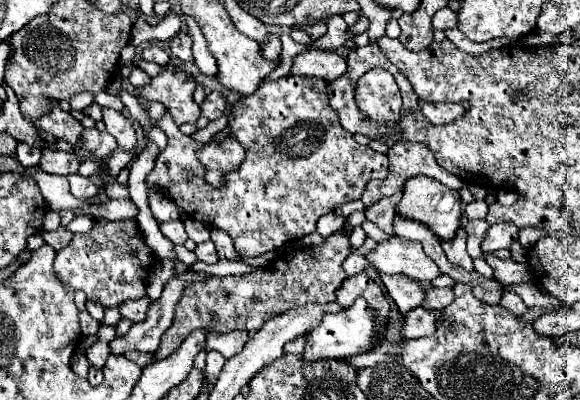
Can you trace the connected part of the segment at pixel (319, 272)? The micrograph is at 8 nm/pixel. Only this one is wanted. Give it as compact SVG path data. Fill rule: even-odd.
M340 231L340 233L334 233L334 235L330 235L330 237L326 237L326 241L324 241L324 245L322 247L314 247L314 249L290 249L290 261L288 261L288 257L284 255L280 255L280 257L276 257L274 261L272 261L272 269L270 267L264 267L264 269L260 269L260 271L256 271L256 273L248 273L248 275L228 275L228 277L212 277L212 279L208 279L208 281L204 281L202 285L190 285L188 289L184 289L184 297L180 299L180 305L176 305L176 317L174 317L174 323L172 323L172 327L162 335L162 341L160 341L160 345L158 345L158 349L154 351L154 359L152 359L152 363L156 363L156 361L162 361L162 359L166 359L168 355L172 355L178 347L180 347L180 343L188 337L188 333L192 333L194 329L200 329L200 327L204 327L204 329L208 329L208 331L236 331L236 329L246 329L246 331L258 331L262 325L264 325L264 321L268 321L268 319L272 319L272 317L276 317L276 315L280 315L280 313L284 313L284 311L288 311L288 309L294 309L294 307L300 307L300 305L304 305L304 303L328 303L328 301L336 301L336 289L342 285L342 281L346 279L346 275L344 275L344 271L342 271L342 261L344 261L344 257L348 257L350 255L350 241L348 241L348 237L344 235L344 231Z

